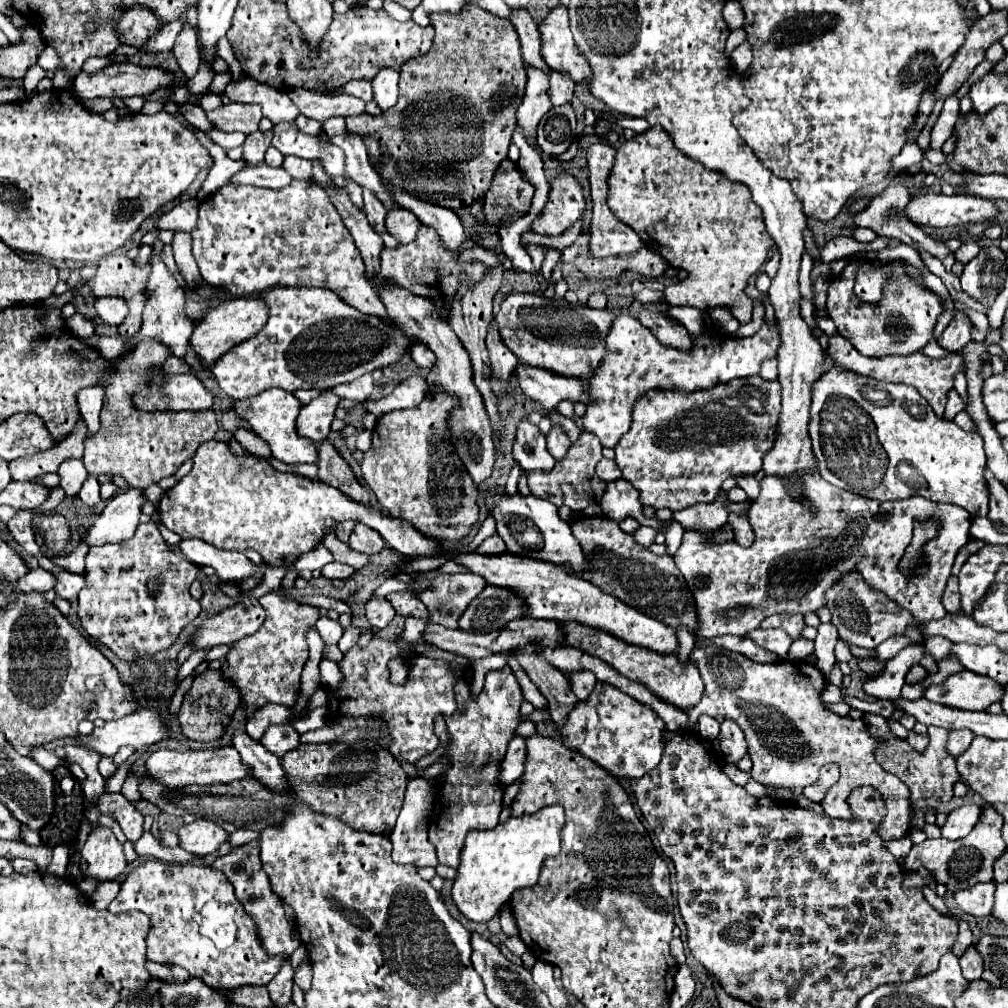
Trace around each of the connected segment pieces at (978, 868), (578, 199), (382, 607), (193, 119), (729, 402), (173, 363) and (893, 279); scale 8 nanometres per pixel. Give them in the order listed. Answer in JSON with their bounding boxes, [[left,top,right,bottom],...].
[[900,803,1006,892],[532,172,586,236],[366,598,394,630],[183,104,214,132],[614,376,780,510],[164,356,194,374],[826,258,944,356]]

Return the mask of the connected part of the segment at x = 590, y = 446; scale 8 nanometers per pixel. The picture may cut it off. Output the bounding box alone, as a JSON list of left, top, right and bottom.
[528,432,606,512]

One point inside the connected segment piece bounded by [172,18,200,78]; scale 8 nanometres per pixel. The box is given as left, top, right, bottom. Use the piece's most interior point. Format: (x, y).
(186, 48)

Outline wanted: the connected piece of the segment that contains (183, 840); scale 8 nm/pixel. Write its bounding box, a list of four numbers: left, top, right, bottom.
[178,818,226,856]

